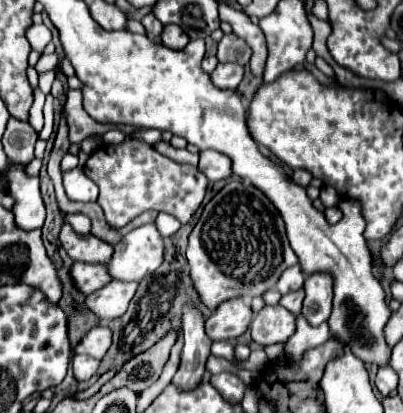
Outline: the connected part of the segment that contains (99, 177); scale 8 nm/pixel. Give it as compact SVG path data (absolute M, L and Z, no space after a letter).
M127 138L119 146L111 146L111 144L99 146L89 156L83 170L85 170L85 176L91 178L99 186L99 206L103 208L105 220L111 228L123 228L129 220L137 218L145 210L165 212L165 214L175 216L181 224L187 224L191 220L191 216L195 214L195 210L201 206L201 202L205 198L205 190L207 190L207 178L197 170L197 166L179 164L179 162L159 154L153 146L149 146L141 140L131 140L131 138Z

